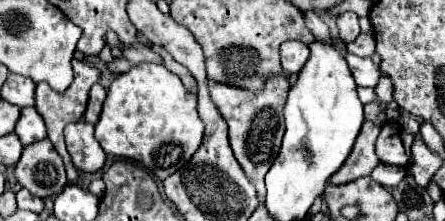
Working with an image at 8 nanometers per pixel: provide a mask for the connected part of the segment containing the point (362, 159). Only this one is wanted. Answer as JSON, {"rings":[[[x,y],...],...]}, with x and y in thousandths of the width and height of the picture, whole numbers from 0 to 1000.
{"rings":[[[840,552],[813,561],[813,588],[800,624],[791,697],[778,715],[778,733],[764,751],[764,769],[742,805],[742,833],[778,833],[800,805],[827,796],[854,742],[854,724],[845,715],[845,688],[840,688],[849,606],[854,606],[854,570],[845,570]]]}

